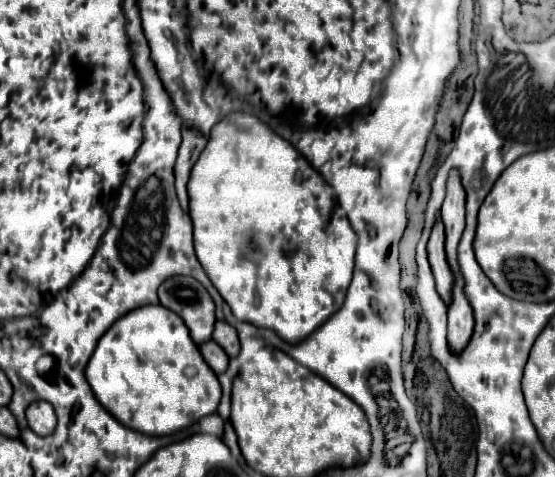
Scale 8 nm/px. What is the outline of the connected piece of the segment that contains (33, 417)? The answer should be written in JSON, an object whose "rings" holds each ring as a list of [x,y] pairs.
{"rings":[[[44,400],[30,404],[26,410],[26,418],[28,418],[30,430],[34,430],[38,436],[48,436],[56,428],[54,408],[52,408],[52,404],[48,404]]]}

